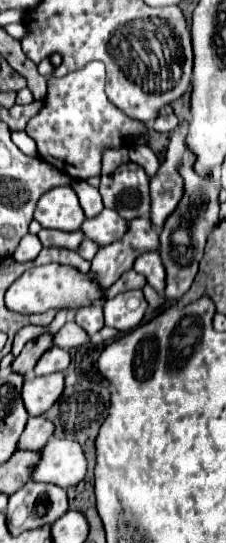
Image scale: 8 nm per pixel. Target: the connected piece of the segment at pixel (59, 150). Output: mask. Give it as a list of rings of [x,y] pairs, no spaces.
[[[99,61],[61,79],[49,79],[44,107],[27,123],[25,131],[37,143],[43,161],[83,181],[101,175],[101,151],[105,147],[119,147],[125,143],[127,135],[147,133],[143,123],[111,105],[105,95],[105,67]]]

